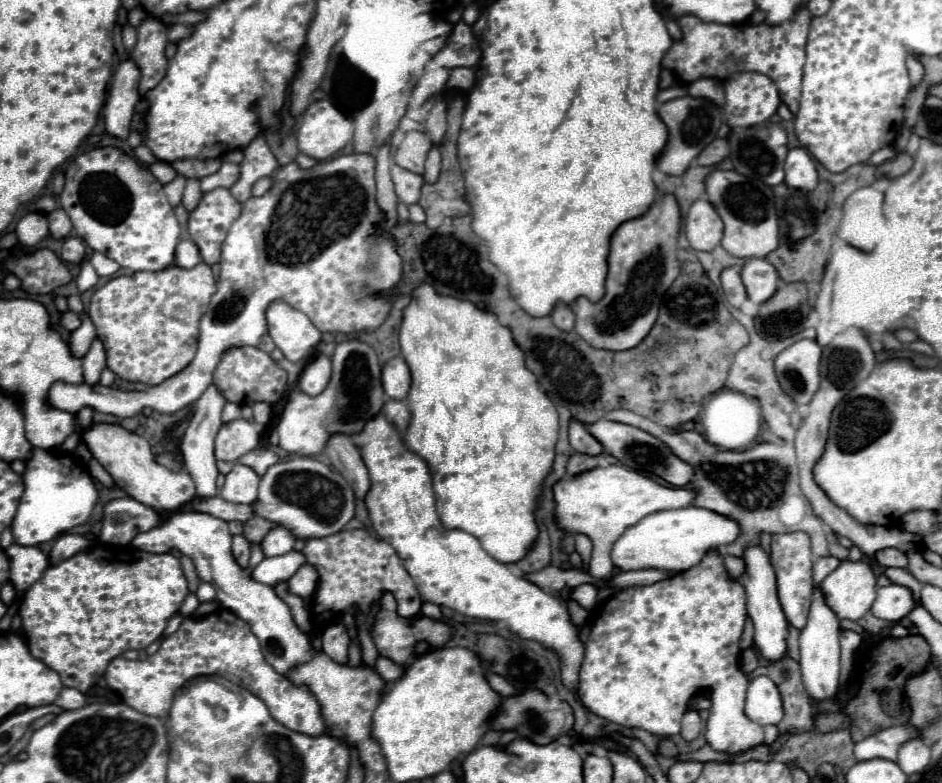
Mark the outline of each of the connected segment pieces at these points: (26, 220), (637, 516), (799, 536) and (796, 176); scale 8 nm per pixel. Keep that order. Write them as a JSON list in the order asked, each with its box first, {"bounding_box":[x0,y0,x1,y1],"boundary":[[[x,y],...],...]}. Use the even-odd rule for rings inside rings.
[{"bounding_box":[16,213,48,247],"boundary":[[[28,213],[16,225],[16,235],[22,245],[34,247],[48,235],[48,221],[44,213]]]},{"bounding_box":[554,465,696,601],"boundary":[[[608,465],[608,467],[596,467],[578,477],[566,477],[558,481],[554,485],[554,499],[556,499],[558,525],[566,533],[584,533],[594,543],[588,573],[602,583],[602,587],[598,589],[598,601],[604,601],[618,591],[608,585],[610,577],[614,577],[614,563],[610,559],[610,551],[612,545],[618,541],[618,537],[624,533],[624,529],[636,525],[640,519],[644,519],[650,513],[694,505],[696,491],[686,487],[660,485],[654,479],[624,465]]]},{"bounding_box":[772,531,812,629],"boundary":[[[802,531],[772,535],[772,567],[778,579],[778,599],[784,609],[784,615],[790,625],[802,629],[806,625],[806,615],[810,609],[810,587],[812,583],[812,553],[810,553],[810,537]]]},{"bounding_box":[786,147,818,191],"boundary":[[[802,147],[790,149],[786,157],[786,185],[802,191],[810,191],[818,185],[816,165],[810,153],[806,153],[806,149]]]}]

